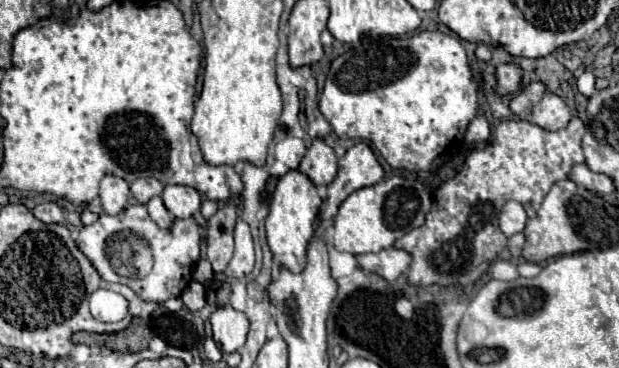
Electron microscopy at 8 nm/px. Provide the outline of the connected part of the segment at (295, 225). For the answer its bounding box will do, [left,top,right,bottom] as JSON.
[265,170,321,272]

